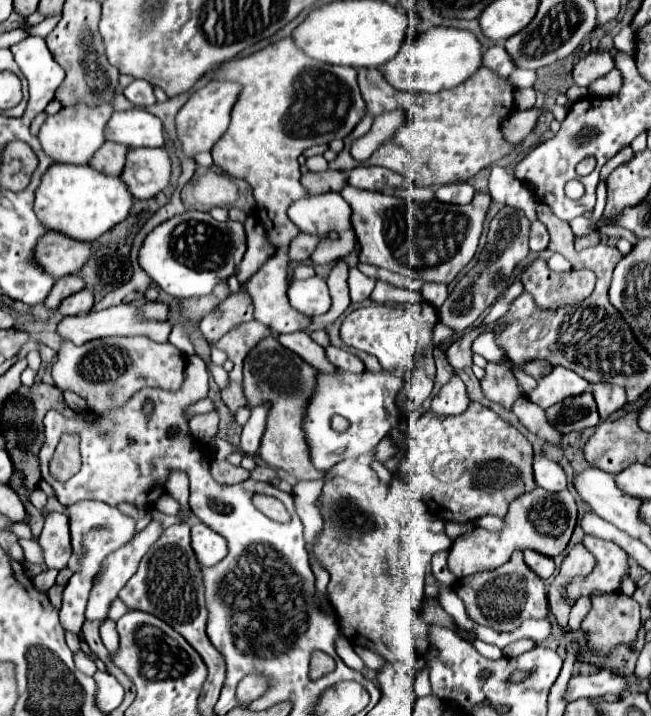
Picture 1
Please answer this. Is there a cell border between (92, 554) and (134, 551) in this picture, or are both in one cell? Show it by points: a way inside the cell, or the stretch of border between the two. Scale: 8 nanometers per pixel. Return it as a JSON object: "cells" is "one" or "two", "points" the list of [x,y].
{"cells":"two","points":[[86,609],[94,577],[100,572],[103,560],[114,551],[120,549],[120,547],[126,545],[126,543],[132,541],[137,534]]}

